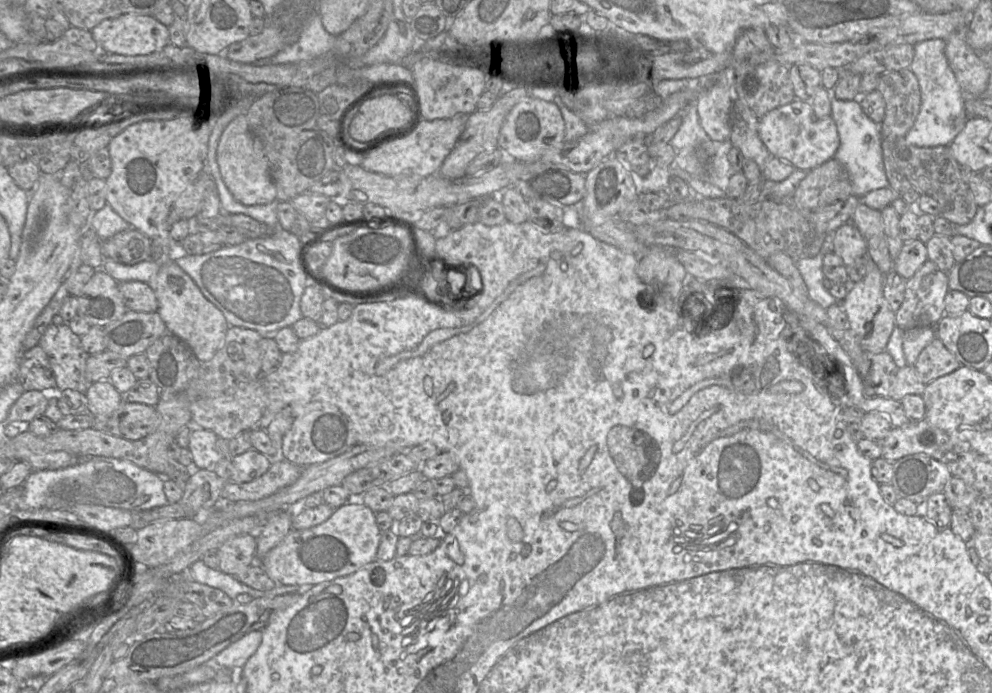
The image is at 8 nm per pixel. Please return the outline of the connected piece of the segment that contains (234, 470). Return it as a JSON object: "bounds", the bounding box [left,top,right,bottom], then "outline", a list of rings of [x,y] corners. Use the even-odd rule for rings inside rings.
{"bounds":[230,449,270,483],"outline":[[[255,449],[233,456],[230,481],[234,483],[250,482],[268,471],[270,459]]]}

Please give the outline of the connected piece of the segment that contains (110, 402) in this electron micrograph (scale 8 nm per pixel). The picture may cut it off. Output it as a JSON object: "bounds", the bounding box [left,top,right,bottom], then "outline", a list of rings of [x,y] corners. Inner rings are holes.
{"bounds":[85,380,124,416],"outline":[[[109,380],[93,382],[85,393],[88,401],[88,413],[93,416],[109,416],[124,401]]]}

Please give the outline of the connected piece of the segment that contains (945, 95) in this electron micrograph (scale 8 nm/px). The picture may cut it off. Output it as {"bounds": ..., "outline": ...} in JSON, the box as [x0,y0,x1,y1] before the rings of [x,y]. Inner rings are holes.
{"bounds":[904,38,967,146],"outline":[[[940,38],[924,40],[914,45],[914,57],[909,69],[919,83],[921,107],[912,128],[904,136],[908,145],[949,146],[967,121],[965,94],[948,64],[945,47],[946,40]]]}

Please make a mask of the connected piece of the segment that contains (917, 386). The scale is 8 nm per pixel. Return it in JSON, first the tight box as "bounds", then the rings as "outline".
{"bounds":[863,351,926,401],"outline":[[[886,351],[866,355],[870,369],[863,380],[869,391],[899,401],[908,394],[923,394],[926,384],[919,379],[913,365],[898,367]]]}

